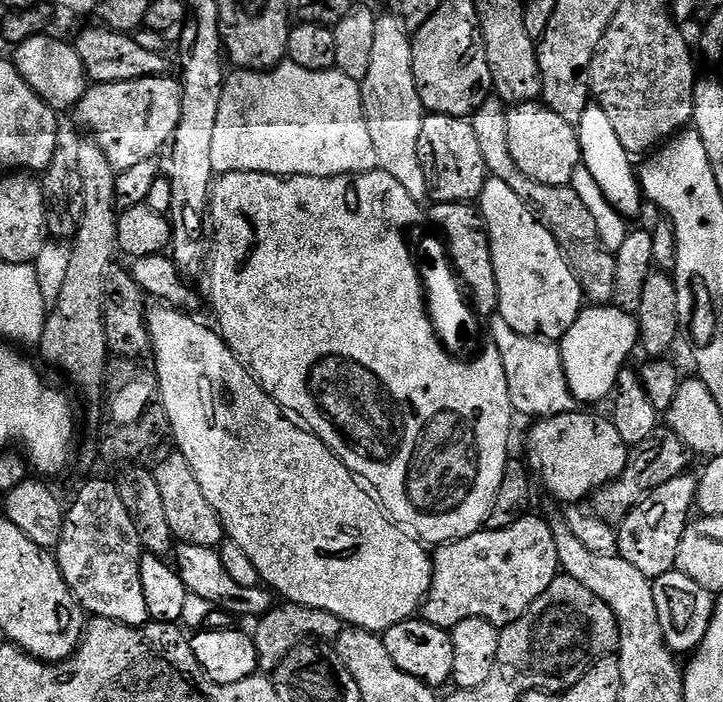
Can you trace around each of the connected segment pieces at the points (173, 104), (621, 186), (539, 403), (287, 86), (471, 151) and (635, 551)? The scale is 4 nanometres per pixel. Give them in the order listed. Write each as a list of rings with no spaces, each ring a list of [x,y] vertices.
[[[167,75],[147,76],[141,80],[130,82],[114,82],[113,84],[92,84],[83,98],[79,100],[74,109],[77,116],[90,131],[93,132],[95,143],[106,154],[112,169],[119,173],[130,170],[137,162],[159,157],[160,151],[165,151],[166,145],[171,141],[180,121],[180,85],[175,79],[168,80]]]
[[[589,103],[586,114],[582,114],[578,125],[580,133],[580,158],[582,167],[590,170],[594,182],[602,186],[602,194],[606,194],[609,202],[616,207],[626,218],[633,218],[640,212],[640,202],[642,203],[642,191],[637,173],[634,171],[633,157],[618,142],[618,134],[614,131],[614,125],[610,123],[610,117],[606,110],[602,110],[600,105]]]
[[[498,314],[490,316],[488,323],[490,323],[489,336],[495,342],[495,348],[502,357],[510,400],[515,413],[526,414],[535,419],[548,419],[577,409],[578,402],[573,398],[569,384],[566,382],[561,352],[557,343],[518,334]]]
[[[290,62],[277,64],[267,72],[236,70],[225,79],[218,120],[214,122],[214,143],[210,149],[213,173],[265,172],[271,176],[356,176],[360,172],[375,172],[378,165],[374,141],[366,126],[361,85],[346,78],[336,68],[302,70]]]
[[[425,115],[422,134],[418,134],[418,158],[426,174],[428,200],[432,204],[479,201],[484,184],[490,179],[482,149],[478,147],[478,134],[474,134],[471,119],[462,116]]]
[[[685,474],[678,478],[670,478],[662,486],[648,493],[634,510],[628,512],[627,518],[618,525],[618,554],[630,566],[642,570],[650,578],[655,578],[673,571],[678,558],[678,546],[685,530],[688,529],[690,517],[696,502],[697,477]]]

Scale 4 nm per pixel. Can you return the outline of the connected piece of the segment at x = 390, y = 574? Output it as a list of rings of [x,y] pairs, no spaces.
[[[156,306],[156,309],[151,309],[148,312],[148,337],[152,340],[152,347],[150,349],[151,359],[156,359],[154,363],[154,371],[156,373],[156,381],[160,384],[160,400],[164,404],[164,409],[168,415],[168,427],[170,429],[171,439],[176,439],[175,447],[184,455],[186,462],[190,462],[190,470],[194,470],[194,478],[198,478],[198,486],[202,486],[202,494],[206,494],[206,502],[210,502],[210,506],[214,506],[214,510],[218,514],[218,518],[222,522],[224,527],[224,534],[227,539],[232,540],[237,546],[239,546],[246,558],[250,558],[250,562],[254,562],[254,570],[258,570],[261,581],[277,597],[283,598],[289,604],[301,604],[302,606],[310,606],[314,610],[326,610],[330,614],[334,614],[338,619],[344,621],[345,625],[354,628],[365,628],[371,632],[377,634],[383,634],[387,628],[394,626],[398,622],[403,620],[413,619],[421,611],[424,599],[428,597],[428,591],[430,590],[430,582],[432,581],[432,557],[429,549],[425,547],[423,543],[415,535],[409,534],[405,529],[401,528],[399,524],[393,522],[388,513],[384,511],[383,507],[378,503],[375,495],[367,487],[362,486],[361,481],[358,479],[355,472],[351,472],[343,462],[337,458],[334,453],[329,450],[312,432],[309,432],[307,428],[301,426],[289,413],[285,412],[279,404],[274,402],[274,398],[270,398],[270,394],[266,394],[266,390],[263,388],[257,380],[252,377],[251,372],[240,363],[238,357],[229,350],[228,343],[220,336],[219,331],[207,328],[204,324],[199,324],[196,320],[191,320],[191,315],[185,314],[183,311],[169,308],[167,306]]]

